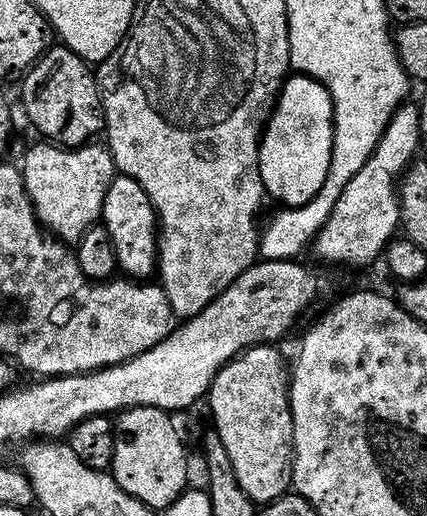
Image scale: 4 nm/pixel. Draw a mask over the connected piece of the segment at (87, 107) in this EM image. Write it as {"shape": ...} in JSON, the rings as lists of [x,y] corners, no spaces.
{"shape":[[[57,43],[45,50],[31,68],[24,74],[21,85],[21,105],[29,116],[29,121],[41,132],[42,138],[66,147],[76,147],[94,140],[96,133],[103,129],[103,114],[101,111],[101,92],[97,90],[97,78],[90,62],[83,60],[78,53]]]}

